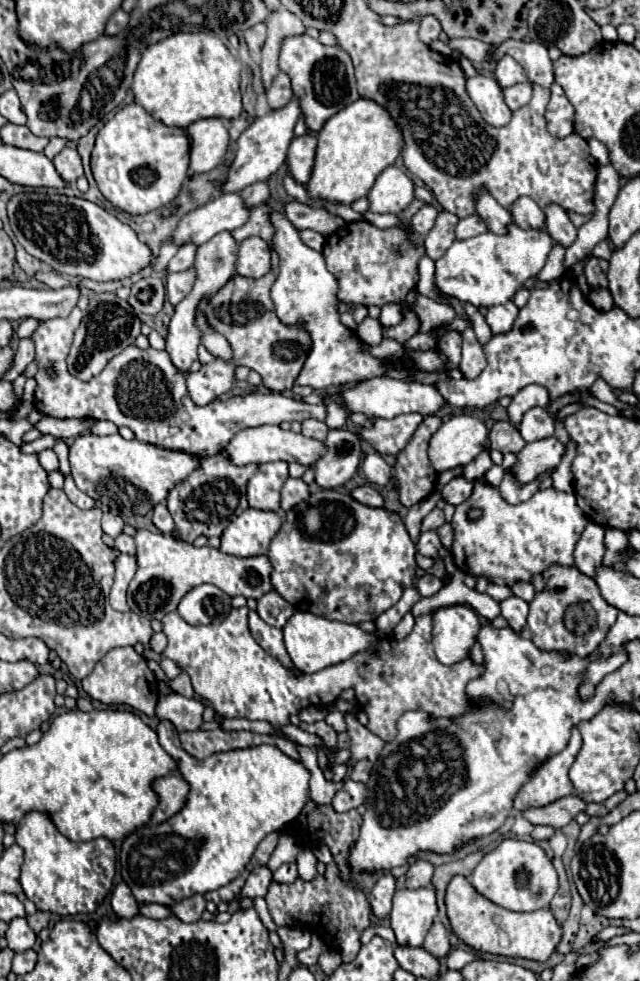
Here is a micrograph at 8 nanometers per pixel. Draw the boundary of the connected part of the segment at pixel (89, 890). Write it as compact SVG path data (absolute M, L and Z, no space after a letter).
M29 812L19 820L15 840L25 852L25 862L21 866L23 892L39 910L61 916L91 914L111 892L115 876L115 848L107 838L73 842L55 828L49 814Z

